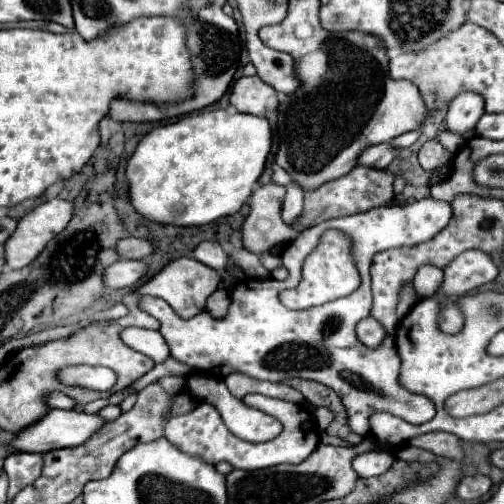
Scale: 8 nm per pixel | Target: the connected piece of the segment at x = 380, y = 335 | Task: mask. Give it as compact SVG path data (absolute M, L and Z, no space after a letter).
M365 317L359 325L357 325L357 337L365 347L377 347L381 345L381 341L385 339L387 331L385 327L373 319L373 317Z

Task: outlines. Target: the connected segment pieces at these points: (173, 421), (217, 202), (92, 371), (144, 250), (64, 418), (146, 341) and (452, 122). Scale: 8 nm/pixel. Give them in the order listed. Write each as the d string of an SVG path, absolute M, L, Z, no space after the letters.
M247 395L245 403L265 411L267 415L273 415L275 419L283 423L283 431L277 435L277 439L271 439L267 443L249 443L245 439L235 437L221 421L221 415L217 413L217 409L213 409L213 405L209 403L201 403L189 413L171 417L165 425L165 437L173 445L177 445L183 453L199 455L201 459L209 463L229 461L235 469L243 469L243 471L257 471L257 469L265 469L265 467L273 467L281 463L301 463L313 453L313 449L317 447L320 440L319 429L303 405L265 397L265 395Z
M215 109L191 113L175 123L159 125L147 133L137 145L127 163L129 197L133 207L151 221L181 221L181 223L213 223L221 217L237 213L257 185L267 155L271 151L271 127L265 117Z
M71 365L57 371L57 379L63 385L75 385L95 391L107 391L115 385L115 373L107 367L91 367L91 365Z
M125 237L119 241L117 249L119 249L121 257L125 257L125 259L147 259L155 251L155 245L147 239Z
M51 409L47 417L37 421L37 425L23 429L15 437L13 445L19 451L29 453L45 453L63 447L77 447L83 441L87 443L95 433L99 433L105 427L105 423L107 421L99 415L87 415L75 409L71 411Z
M129 327L123 333L125 343L131 349L137 349L141 353L145 353L147 357L151 357L155 363L165 361L169 357L169 345L167 341L161 337L159 331L149 331L149 329L135 329Z
M461 93L449 105L449 111L445 117L445 127L447 127L447 131L453 131L457 135L465 135L475 129L475 125L483 113L485 113L483 99L479 95Z

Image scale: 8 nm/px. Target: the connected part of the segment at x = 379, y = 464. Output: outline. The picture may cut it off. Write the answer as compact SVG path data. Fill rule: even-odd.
M369 451L369 453L355 455L351 465L359 477L373 477L385 473L391 467L391 457L383 457L383 453Z

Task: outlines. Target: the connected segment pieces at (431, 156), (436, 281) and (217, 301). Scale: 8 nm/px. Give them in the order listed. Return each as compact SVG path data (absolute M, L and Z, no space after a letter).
M427 141L419 151L419 163L425 171L435 171L437 167L449 165L453 161L453 153L443 149L437 141Z
M432 265L421 266L413 279L418 299L433 295L443 282L443 279L444 272L442 269Z
M217 289L209 301L207 301L207 311L215 317L215 319L223 319L227 315L227 309L229 309L229 291L225 289Z

